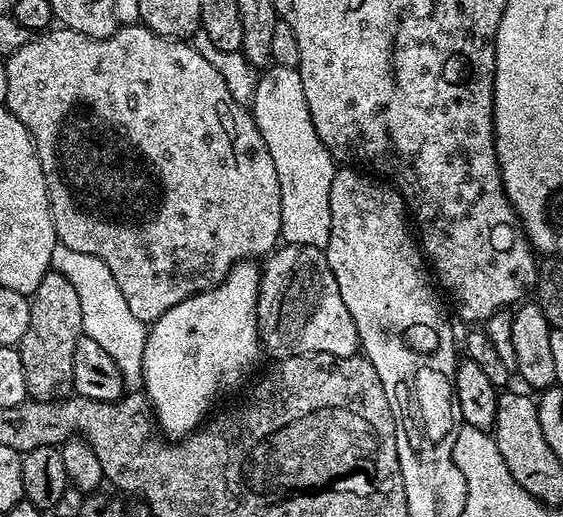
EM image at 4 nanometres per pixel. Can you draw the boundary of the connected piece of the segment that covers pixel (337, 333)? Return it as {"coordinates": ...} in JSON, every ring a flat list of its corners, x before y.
{"coordinates":[[282,244,265,263,266,265,263,265,261,269,261,289,257,292,257,334,261,337,264,352,268,356,270,353,273,359,284,359,291,356,302,357,304,353,326,353,327,355,343,355,344,357,358,356,361,348,359,331,355,327,355,319,351,319,351,311,347,311,347,303,343,303,343,295,339,295,339,283,335,283,335,275,327,263,324,249]]}

